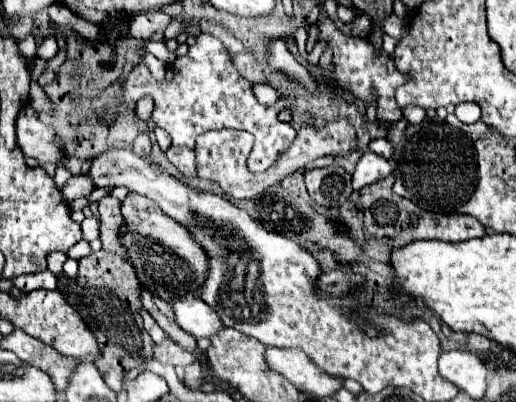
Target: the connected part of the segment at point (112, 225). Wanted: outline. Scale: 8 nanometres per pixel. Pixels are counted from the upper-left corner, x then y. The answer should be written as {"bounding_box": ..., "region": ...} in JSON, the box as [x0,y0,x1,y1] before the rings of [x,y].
{"bounding_box":[98,196,126,260],"region":[[[114,196],[102,198],[98,212],[100,212],[100,240],[102,250],[118,254],[126,260],[126,248],[120,244],[120,232],[122,232],[122,214],[120,214],[120,200]]]}

